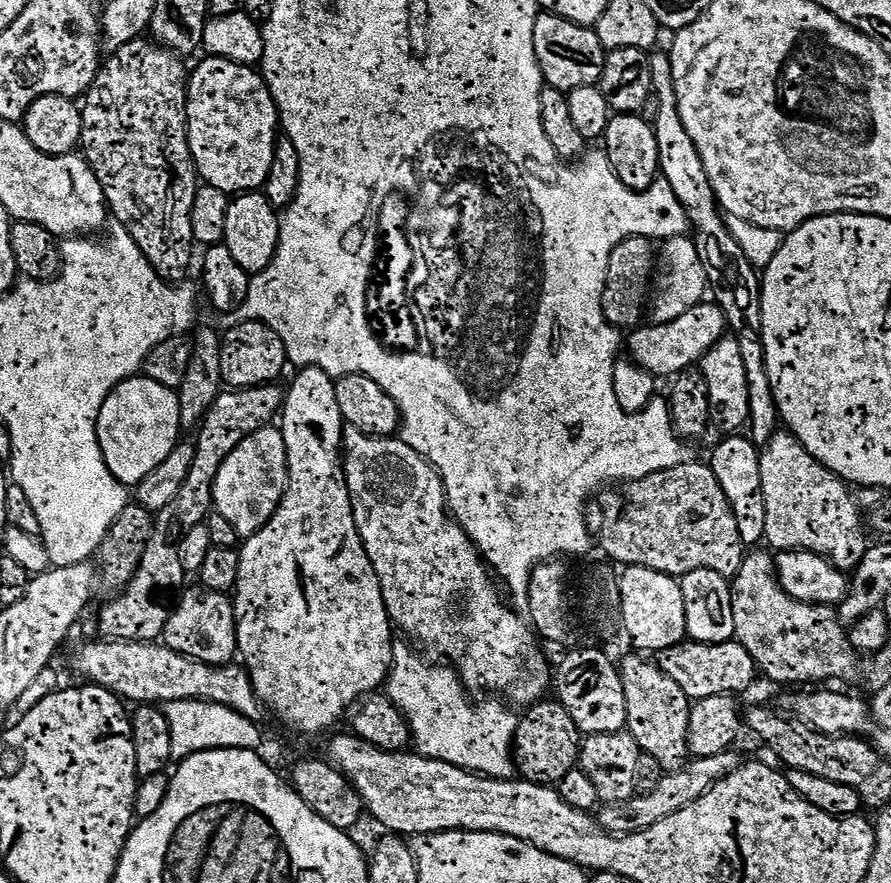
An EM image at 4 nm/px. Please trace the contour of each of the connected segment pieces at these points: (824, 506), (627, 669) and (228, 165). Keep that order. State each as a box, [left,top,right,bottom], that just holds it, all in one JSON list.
[[759,430,869,570],[616,652,703,762],[184,54,278,194]]

